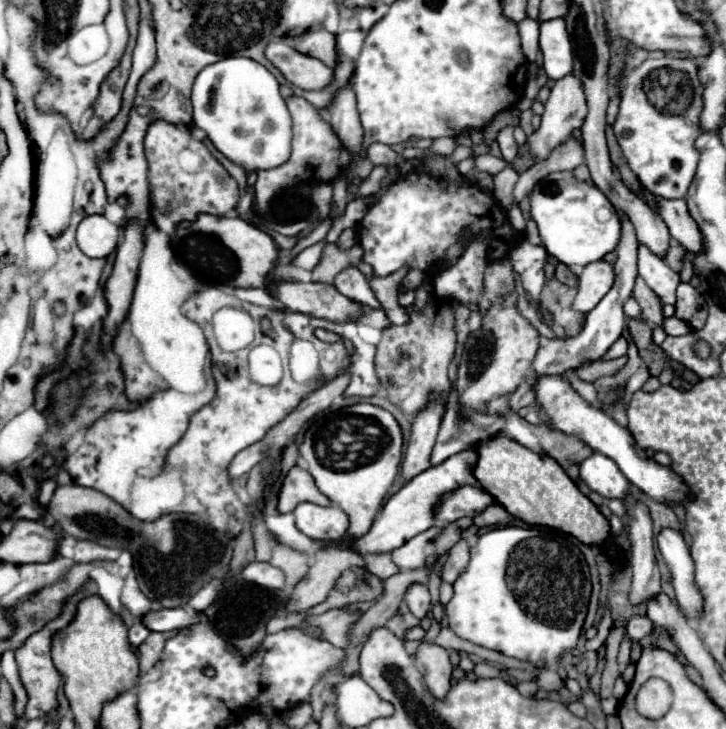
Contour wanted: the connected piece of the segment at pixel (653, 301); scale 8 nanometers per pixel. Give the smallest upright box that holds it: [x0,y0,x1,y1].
[634,276,664,326]

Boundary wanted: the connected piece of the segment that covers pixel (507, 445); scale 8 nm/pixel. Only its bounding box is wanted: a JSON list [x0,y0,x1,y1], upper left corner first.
[474,436,612,546]

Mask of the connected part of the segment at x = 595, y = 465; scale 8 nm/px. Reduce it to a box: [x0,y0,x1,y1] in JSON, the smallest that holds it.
[580,452,630,500]

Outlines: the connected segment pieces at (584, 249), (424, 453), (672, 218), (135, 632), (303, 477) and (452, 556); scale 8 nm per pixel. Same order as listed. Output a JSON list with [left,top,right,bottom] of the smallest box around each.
[[530,172,620,266],[402,400,442,482],[640,192,704,254],[128,620,150,648],[278,466,332,512],[442,540,470,584]]

